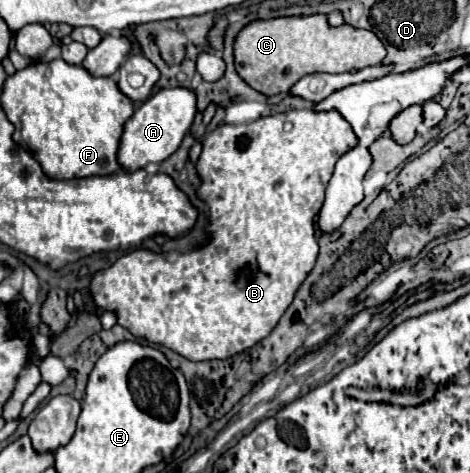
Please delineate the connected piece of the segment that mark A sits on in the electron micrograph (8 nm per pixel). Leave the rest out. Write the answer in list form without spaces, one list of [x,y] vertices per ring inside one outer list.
[[[161,88],[153,96],[149,96],[135,114],[127,120],[125,132],[121,136],[121,148],[117,154],[119,164],[127,172],[135,172],[145,168],[149,162],[163,162],[169,158],[189,132],[197,114],[197,98],[195,92],[189,88]]]

